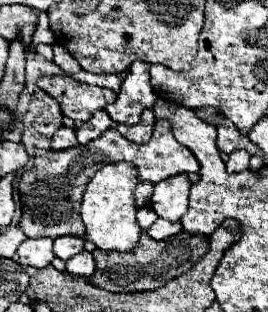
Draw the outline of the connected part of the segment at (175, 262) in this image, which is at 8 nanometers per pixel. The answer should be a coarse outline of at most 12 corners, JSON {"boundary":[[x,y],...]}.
{"boundary":[[181,231],[131,251],[95,249],[89,283],[111,293],[153,291],[209,251]]}

